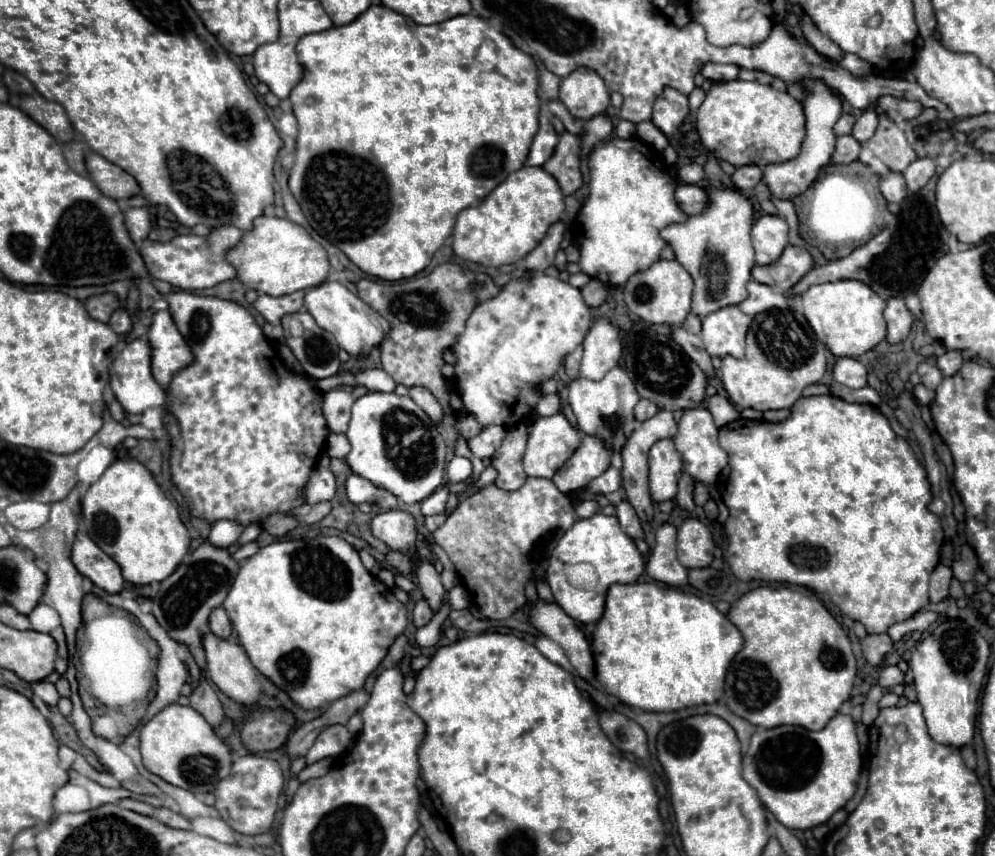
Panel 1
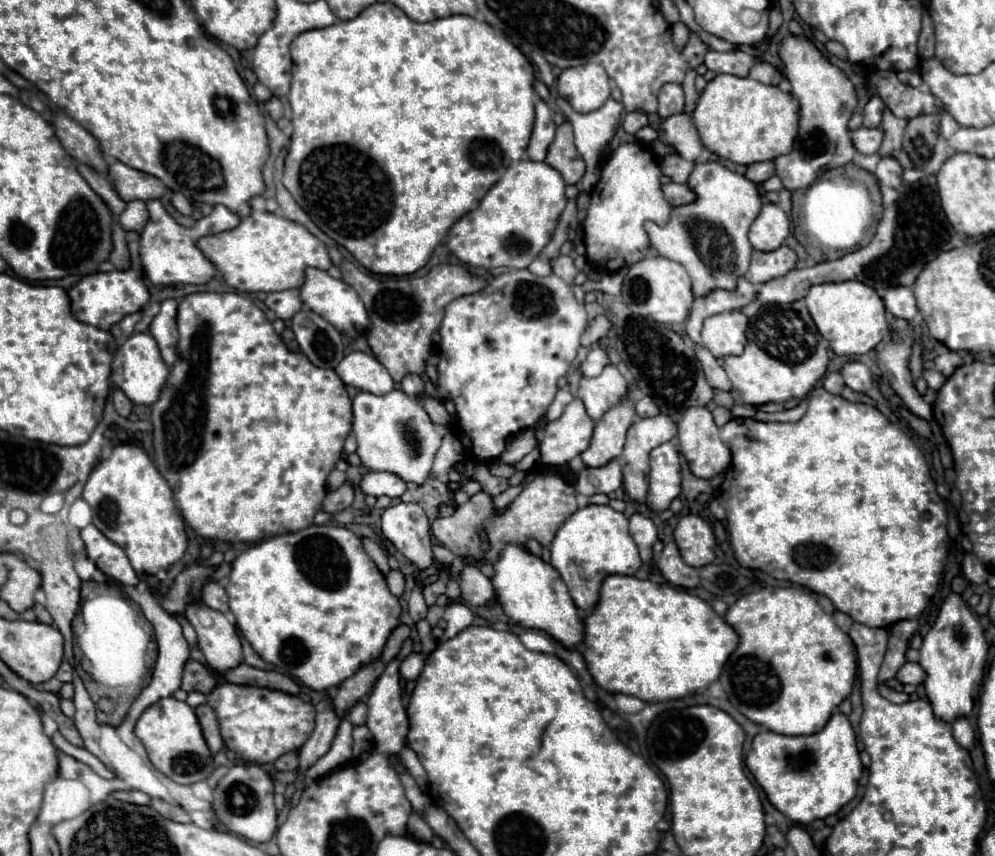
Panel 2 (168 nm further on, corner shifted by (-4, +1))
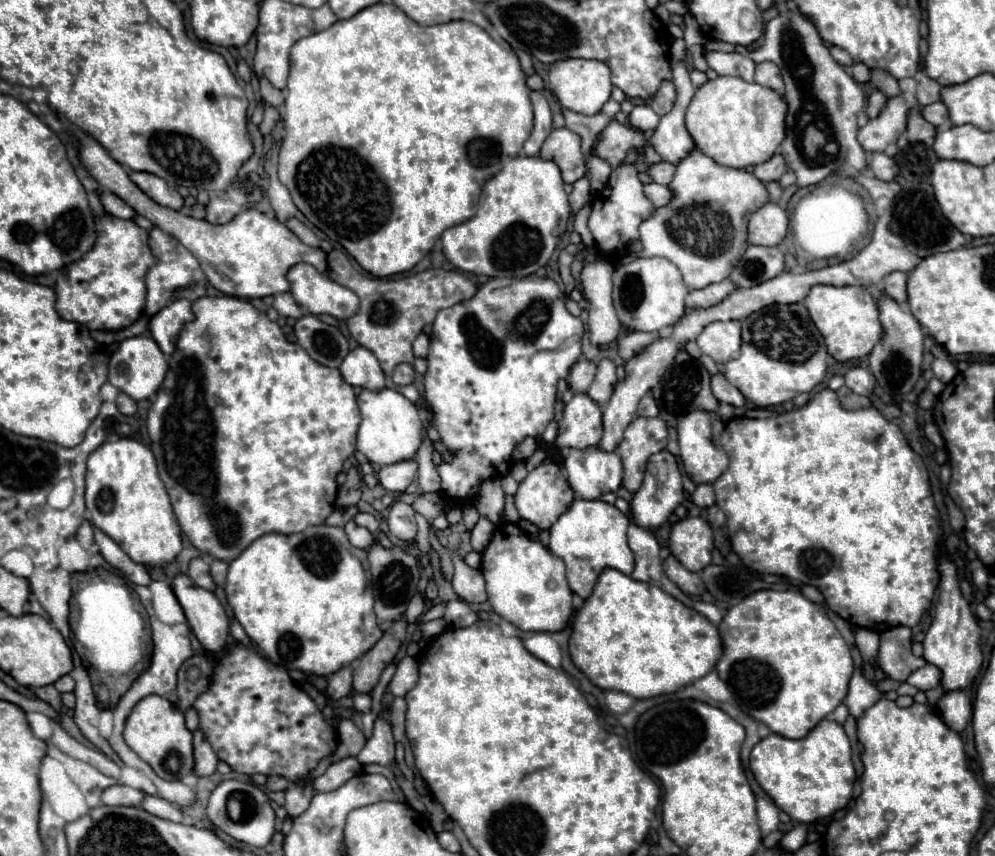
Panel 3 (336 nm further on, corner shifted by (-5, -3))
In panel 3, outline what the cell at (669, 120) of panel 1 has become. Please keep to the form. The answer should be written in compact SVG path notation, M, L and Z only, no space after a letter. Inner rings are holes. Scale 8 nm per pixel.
M663 82L661 88L657 90L655 98L653 98L651 108L659 116L663 116L663 114L667 114L673 108L673 102L675 102L675 86L673 86L673 82Z

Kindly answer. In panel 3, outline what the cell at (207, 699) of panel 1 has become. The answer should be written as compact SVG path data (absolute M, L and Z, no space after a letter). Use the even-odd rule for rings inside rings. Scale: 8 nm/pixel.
M201 730L193 732L193 756L195 756L195 766L193 766L195 776L211 776L215 772L219 760Z

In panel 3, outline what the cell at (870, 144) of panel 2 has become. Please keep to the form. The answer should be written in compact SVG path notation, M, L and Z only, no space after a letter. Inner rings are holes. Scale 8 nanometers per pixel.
M913 78L899 80L899 88L903 94L887 100L885 108L877 118L871 118L863 128L859 128L859 144L867 152L883 152L889 144L897 142L897 138L905 132L909 110L917 104L915 88L917 82Z

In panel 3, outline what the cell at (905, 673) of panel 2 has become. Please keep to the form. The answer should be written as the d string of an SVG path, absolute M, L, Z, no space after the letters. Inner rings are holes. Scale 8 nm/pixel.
M925 664L923 668L919 668L917 672L913 672L907 680L911 686L915 686L917 690L931 690L931 688L937 688L939 682L941 682L941 670L933 664Z

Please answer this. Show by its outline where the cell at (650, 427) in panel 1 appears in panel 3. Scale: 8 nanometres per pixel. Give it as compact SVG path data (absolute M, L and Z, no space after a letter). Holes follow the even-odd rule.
M635 418L627 428L623 442L615 448L625 474L623 486L629 492L637 492L643 484L643 470L651 454L661 452L667 446L667 426L661 418Z

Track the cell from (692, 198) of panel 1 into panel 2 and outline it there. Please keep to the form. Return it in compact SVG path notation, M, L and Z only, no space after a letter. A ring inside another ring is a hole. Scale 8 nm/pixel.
M670 182L666 186L662 186L664 190L664 196L666 200L672 204L672 206L680 206L680 204L692 204L692 200L696 200L696 194L686 186L686 184L676 184L676 182Z

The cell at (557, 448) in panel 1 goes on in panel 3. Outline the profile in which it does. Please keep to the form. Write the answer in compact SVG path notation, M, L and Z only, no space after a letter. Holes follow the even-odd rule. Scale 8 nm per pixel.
M575 394L569 404L565 404L563 418L559 420L559 436L555 444L559 448L589 448L597 446L603 436L601 406L589 400L587 394Z

